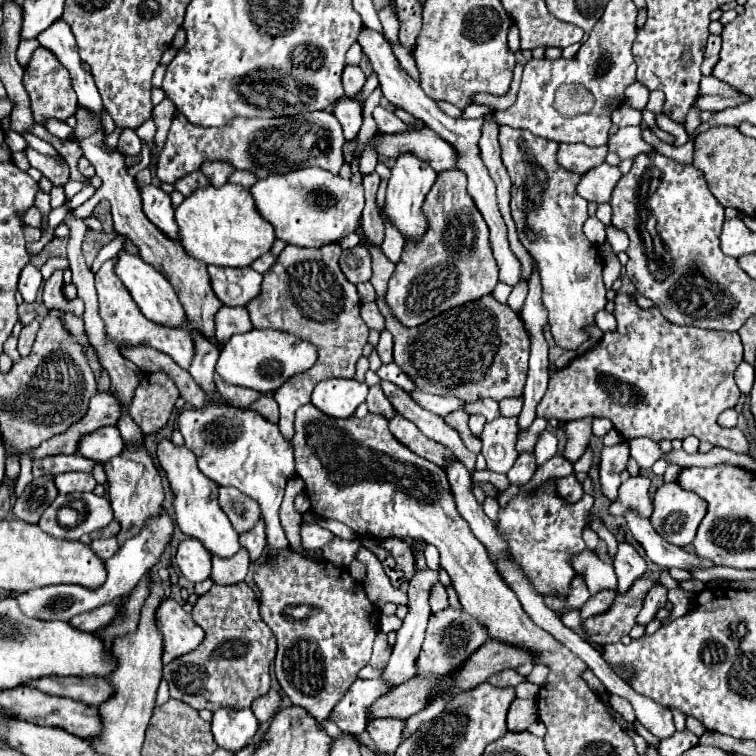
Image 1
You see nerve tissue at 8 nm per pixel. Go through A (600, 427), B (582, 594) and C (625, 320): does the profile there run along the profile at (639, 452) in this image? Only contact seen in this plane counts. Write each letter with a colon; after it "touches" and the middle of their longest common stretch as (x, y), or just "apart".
A: apart
B: apart
C: touches (645, 437)

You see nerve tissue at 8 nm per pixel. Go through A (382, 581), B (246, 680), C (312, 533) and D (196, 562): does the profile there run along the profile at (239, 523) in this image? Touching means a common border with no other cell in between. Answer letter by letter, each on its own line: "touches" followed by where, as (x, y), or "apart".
A: apart
B: apart
C: apart
D: apart

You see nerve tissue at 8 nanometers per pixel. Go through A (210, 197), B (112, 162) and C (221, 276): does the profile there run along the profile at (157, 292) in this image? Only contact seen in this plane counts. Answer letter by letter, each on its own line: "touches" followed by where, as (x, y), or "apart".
A: apart
B: touches (167, 281)
C: apart

